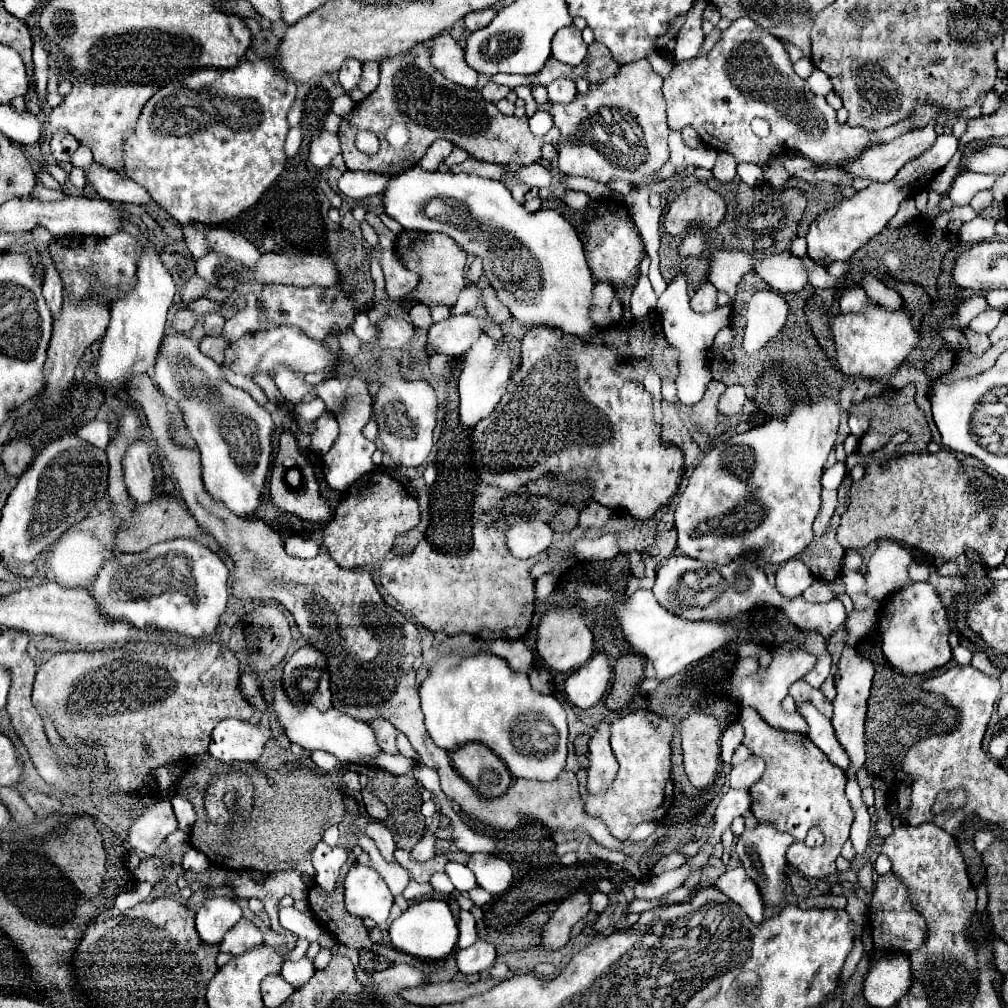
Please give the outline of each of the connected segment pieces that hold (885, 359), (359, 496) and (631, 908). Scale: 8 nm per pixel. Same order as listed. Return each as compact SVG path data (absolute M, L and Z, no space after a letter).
M880 305L868 307L868 311L862 315L836 315L832 321L832 335L840 371L844 375L868 375L868 379L882 379L890 375L892 369L896 369L920 341L920 335L912 329L912 321L906 309L890 313Z
M376 473L376 475L368 475L364 479L358 479L354 483L354 487L348 489L348 497L336 507L332 521L326 525L324 533L324 543L322 547L328 549L330 557L344 569L354 569L354 567L370 567L378 561L382 561L390 551L392 551L392 543L398 535L408 533L410 529L414 529L420 521L420 509L418 509L418 501L392 477L384 475L384 473Z
M634 899L632 903L628 903L628 905L626 905L624 913L626 913L626 915L628 915L628 913L642 913L642 911L656 909L656 907L666 907L666 905L670 905L670 903L656 901L656 899L652 899L652 901L640 901L640 899Z

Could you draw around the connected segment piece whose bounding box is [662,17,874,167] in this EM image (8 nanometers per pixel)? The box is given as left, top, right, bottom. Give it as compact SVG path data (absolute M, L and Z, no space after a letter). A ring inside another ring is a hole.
M748 17L734 21L726 31L722 31L720 41L712 47L708 55L674 63L672 71L664 79L662 91L668 105L670 129L696 129L706 145L714 147L716 151L732 153L738 163L756 163L764 167L776 151L800 151L814 163L838 167L848 159L856 159L856 155L860 155L866 145L870 147L874 143L870 131L848 127L846 123L838 125L836 111L826 103L826 99L822 95L814 95L806 87L806 81L794 73L792 61L782 41L764 31L764 27Z

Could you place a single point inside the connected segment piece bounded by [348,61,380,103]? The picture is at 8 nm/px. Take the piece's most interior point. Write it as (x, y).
(370, 71)

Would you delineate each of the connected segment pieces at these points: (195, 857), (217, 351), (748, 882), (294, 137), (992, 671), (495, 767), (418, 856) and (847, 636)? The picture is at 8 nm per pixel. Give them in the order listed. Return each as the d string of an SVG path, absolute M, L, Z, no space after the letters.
M188 849L186 855L184 855L184 859L182 859L182 865L188 871L202 871L210 863L208 863L208 857L206 855L198 855L196 849Z
M204 337L200 341L200 351L204 355L208 355L210 359L214 359L218 365L224 365L226 347L228 347L228 343L224 341L224 337Z
M738 865L736 869L730 869L722 877L718 877L714 887L718 887L724 895L728 895L734 903L744 907L744 911L748 913L748 917L754 923L762 921L764 899L760 895L758 885L752 881L752 877L748 875L748 871L742 865Z
M296 125L288 131L288 137L286 137L286 155L288 157L292 157L298 151L298 147L302 143L302 137L304 137L304 133L302 133L300 125Z
M976 651L976 653L974 653L974 657L972 657L972 667L976 667L976 669L982 671L982 673L1000 677L1000 671L990 663L990 659L988 659L988 655L986 655L984 651Z
M466 743L452 753L452 765L482 797L494 799L506 793L512 783L508 767L488 747Z
M432 833L432 835L426 835L418 845L416 845L416 849L412 849L412 857L416 859L416 861L428 861L428 859L432 859L434 857L434 849L436 849L436 841L438 841L438 837Z
M880 599L874 601L872 607L868 609L854 609L848 617L846 617L846 633L844 633L844 645L848 647L856 647L860 639L864 639L872 629L874 625L878 623L878 609L880 609Z

